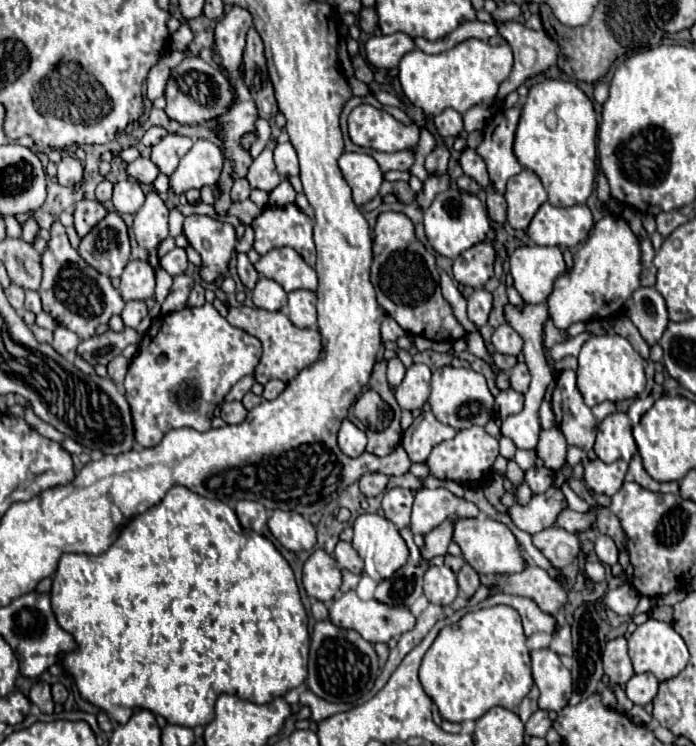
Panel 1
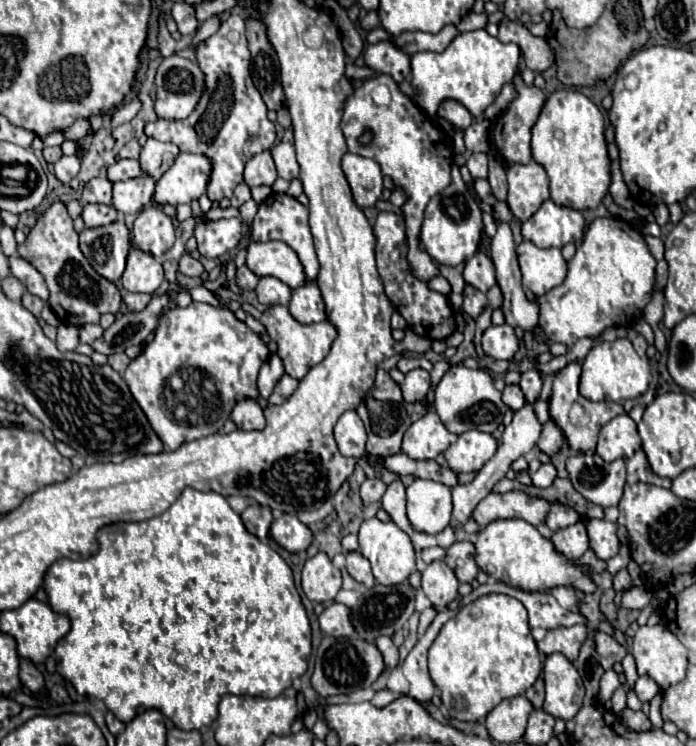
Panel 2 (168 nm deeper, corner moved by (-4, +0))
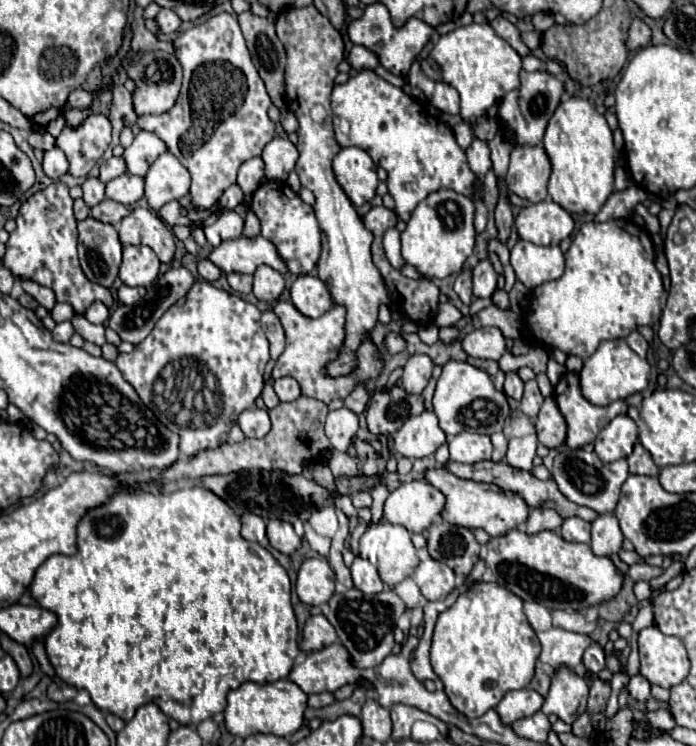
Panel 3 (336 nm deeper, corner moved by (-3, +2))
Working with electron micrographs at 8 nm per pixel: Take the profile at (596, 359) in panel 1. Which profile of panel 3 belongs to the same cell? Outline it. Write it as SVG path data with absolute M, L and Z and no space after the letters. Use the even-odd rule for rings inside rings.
M623 338L601 342L593 356L589 356L579 373L579 383L583 396L597 406L607 406L615 400L625 400L647 388L651 367L645 358L637 356Z

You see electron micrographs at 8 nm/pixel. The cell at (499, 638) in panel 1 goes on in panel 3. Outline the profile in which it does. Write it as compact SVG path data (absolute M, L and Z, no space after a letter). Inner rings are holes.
M475 582L459 594L451 608L439 614L431 646L431 666L443 680L445 694L449 696L451 704L467 718L477 718L495 708L509 690L529 686L539 652L541 646L523 612L523 600L497 582Z

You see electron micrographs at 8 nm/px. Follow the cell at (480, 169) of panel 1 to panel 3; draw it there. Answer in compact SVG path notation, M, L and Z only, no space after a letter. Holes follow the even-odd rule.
M475 138L471 146L465 150L467 152L467 162L469 168L477 174L477 178L483 178L491 170L491 158L489 158L489 148L487 142Z

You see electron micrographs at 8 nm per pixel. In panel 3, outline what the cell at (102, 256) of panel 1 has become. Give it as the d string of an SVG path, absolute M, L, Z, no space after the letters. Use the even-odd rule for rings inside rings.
M91 216L77 222L77 226L79 262L85 276L95 284L111 288L121 264L121 242L117 230Z

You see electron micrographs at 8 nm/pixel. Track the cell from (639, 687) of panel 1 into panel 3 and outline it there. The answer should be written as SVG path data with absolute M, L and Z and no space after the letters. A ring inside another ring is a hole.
M633 676L633 678L629 678L627 690L629 690L629 696L631 696L633 700L637 700L637 702L645 702L645 700L651 698L649 682L647 682L647 678L643 678L643 676Z

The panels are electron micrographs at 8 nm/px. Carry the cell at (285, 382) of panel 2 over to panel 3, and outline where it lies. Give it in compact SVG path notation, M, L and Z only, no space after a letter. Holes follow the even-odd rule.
M279 378L273 382L273 388L281 402L291 402L301 396L301 390L299 390L299 384L295 382L295 378Z

